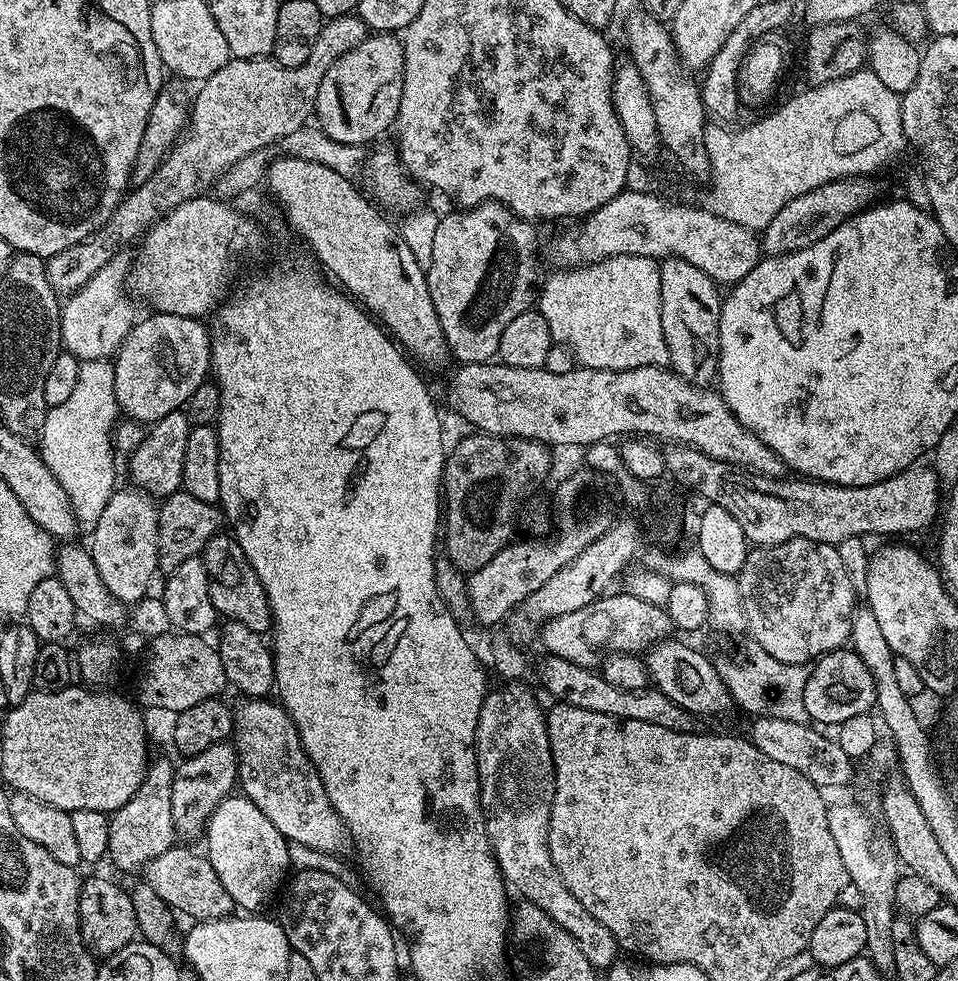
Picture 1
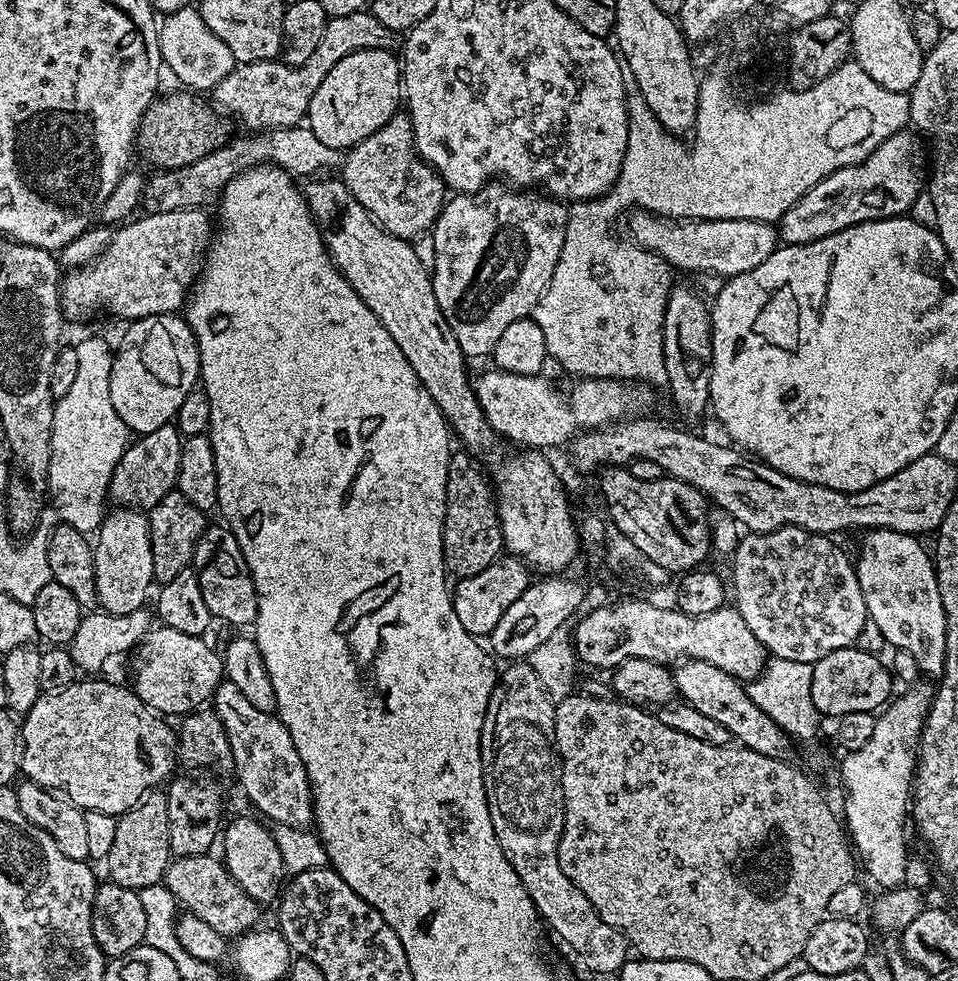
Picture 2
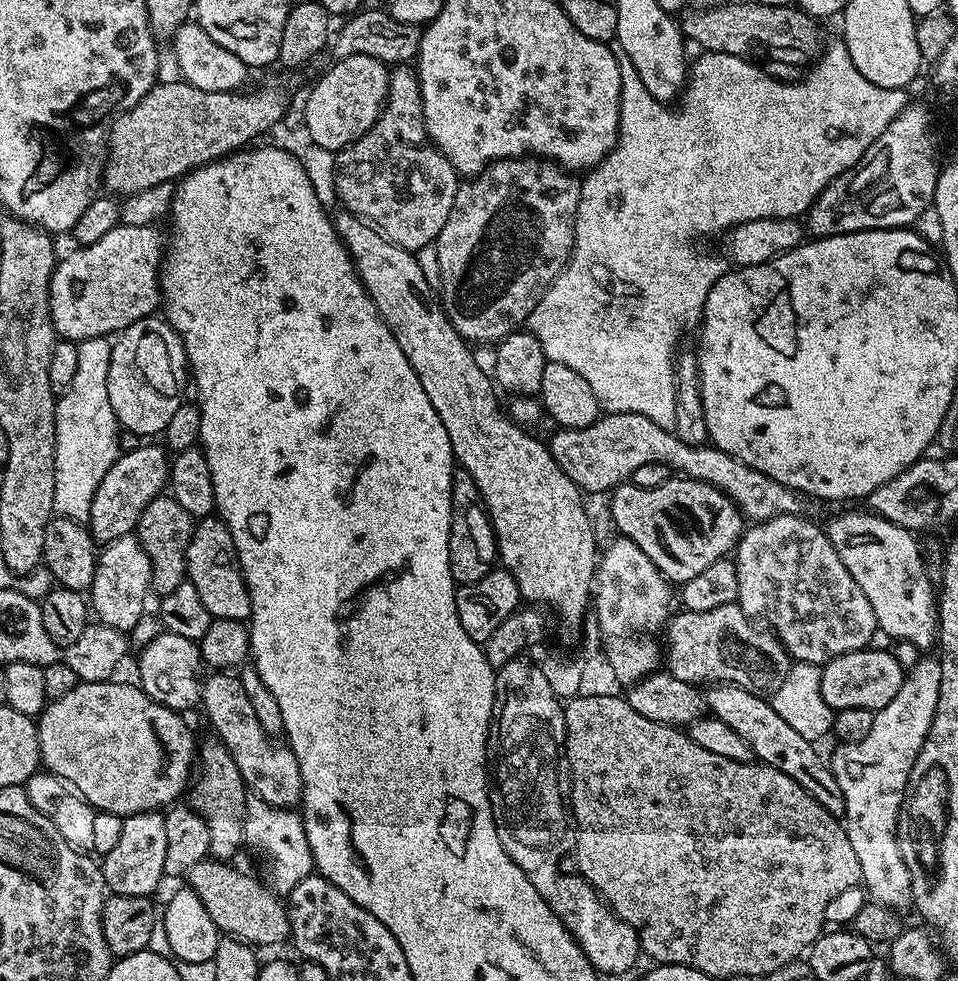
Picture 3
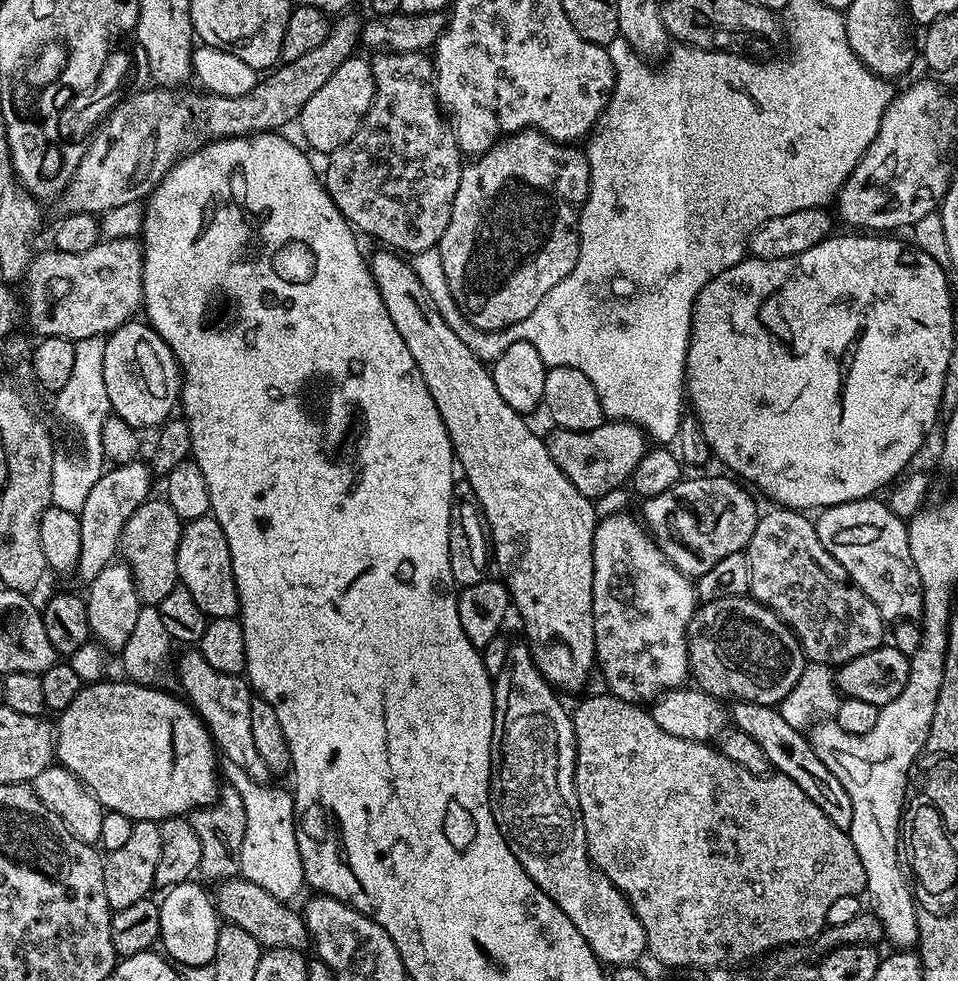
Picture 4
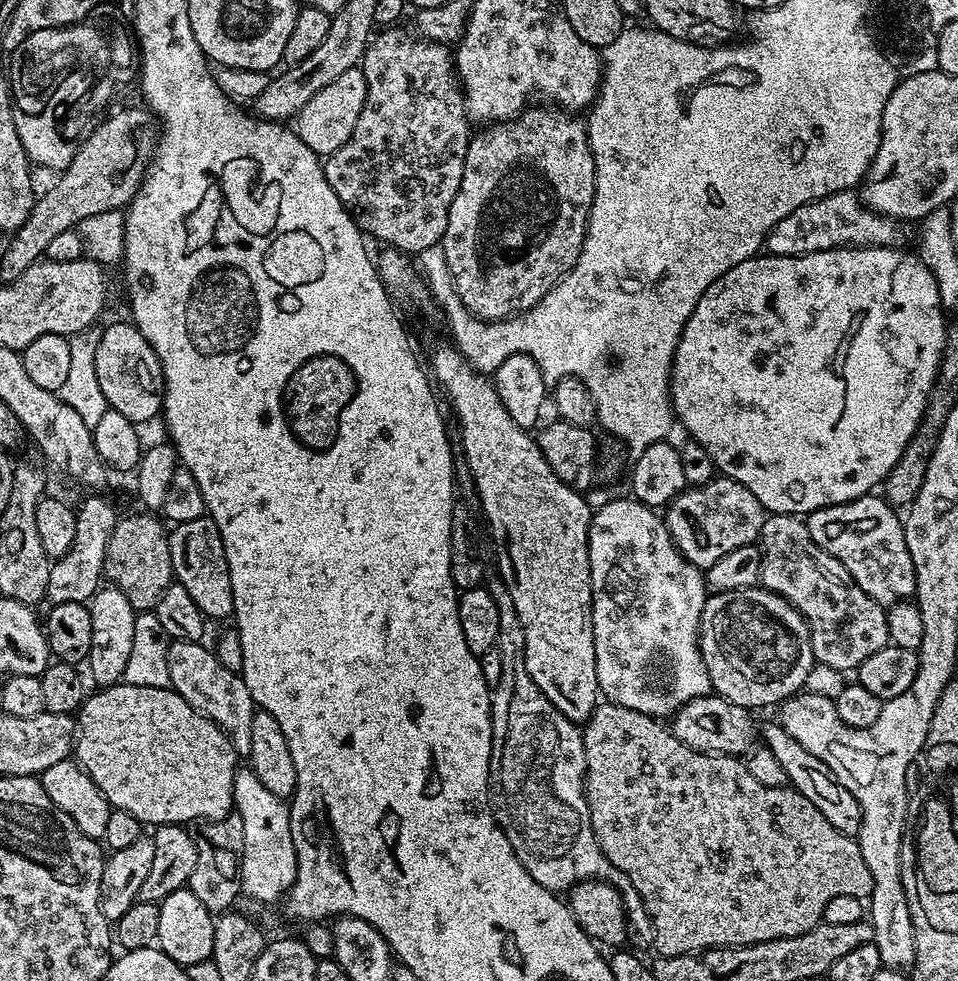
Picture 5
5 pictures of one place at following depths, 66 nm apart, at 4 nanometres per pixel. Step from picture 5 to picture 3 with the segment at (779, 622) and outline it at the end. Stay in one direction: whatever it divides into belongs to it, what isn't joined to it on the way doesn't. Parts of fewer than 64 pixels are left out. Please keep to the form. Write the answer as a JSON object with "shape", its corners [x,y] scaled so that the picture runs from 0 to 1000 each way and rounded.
{"shape":[[[771,615],[739,623],[709,623],[697,633],[694,646],[695,683],[718,697],[765,697],[790,707],[805,707],[816,699],[829,676],[810,645],[779,627]]]}

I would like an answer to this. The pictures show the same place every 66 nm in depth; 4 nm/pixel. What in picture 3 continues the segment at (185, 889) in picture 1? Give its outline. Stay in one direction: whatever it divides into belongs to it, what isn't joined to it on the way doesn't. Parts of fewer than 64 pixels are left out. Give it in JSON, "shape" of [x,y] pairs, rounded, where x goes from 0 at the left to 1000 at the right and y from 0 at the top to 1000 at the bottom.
{"shape":[[[224,875],[204,880],[194,890],[197,906],[219,932],[227,949],[266,965],[288,964],[304,957],[300,925],[275,899]]]}

